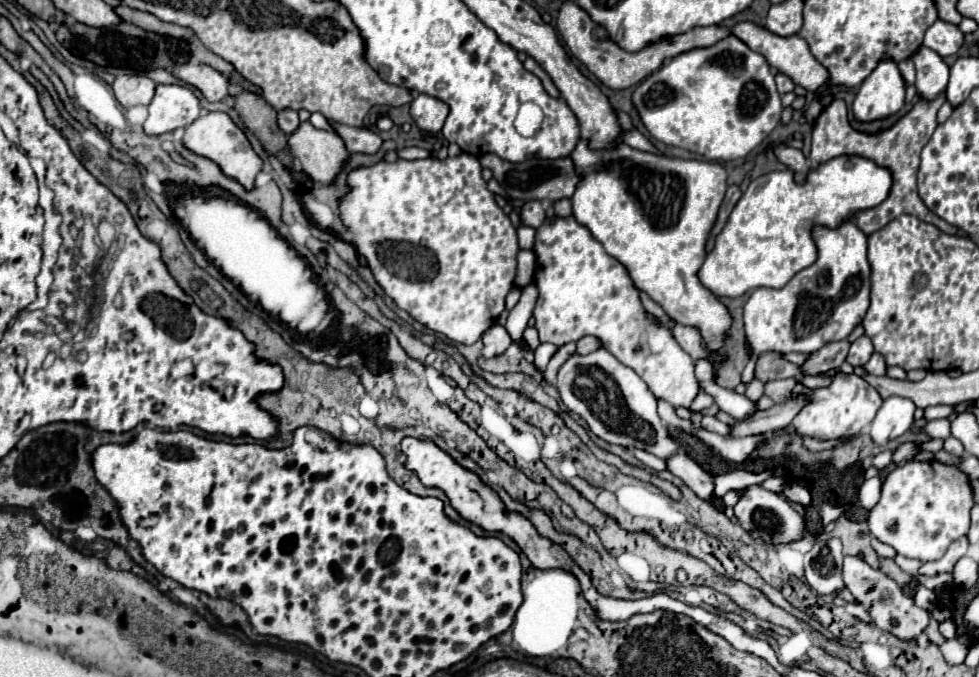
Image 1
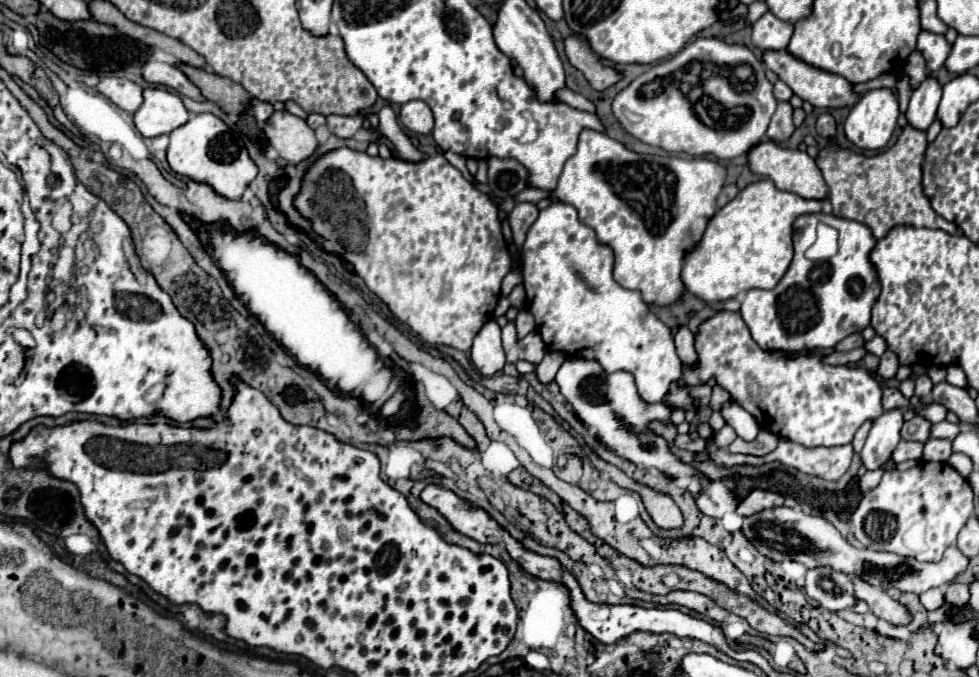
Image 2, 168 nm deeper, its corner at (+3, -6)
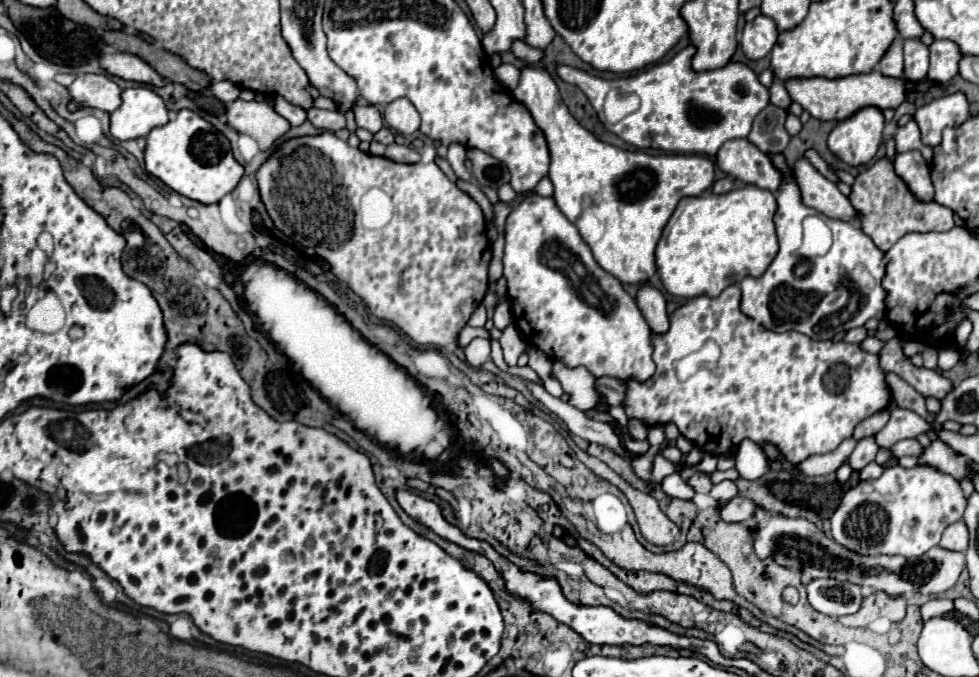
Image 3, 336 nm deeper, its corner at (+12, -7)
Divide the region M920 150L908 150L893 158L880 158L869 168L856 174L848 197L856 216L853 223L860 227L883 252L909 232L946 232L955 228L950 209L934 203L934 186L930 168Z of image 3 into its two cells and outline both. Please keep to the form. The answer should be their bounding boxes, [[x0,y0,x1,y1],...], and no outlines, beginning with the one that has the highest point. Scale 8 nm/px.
[[894,150,934,202],[847,157,955,252]]

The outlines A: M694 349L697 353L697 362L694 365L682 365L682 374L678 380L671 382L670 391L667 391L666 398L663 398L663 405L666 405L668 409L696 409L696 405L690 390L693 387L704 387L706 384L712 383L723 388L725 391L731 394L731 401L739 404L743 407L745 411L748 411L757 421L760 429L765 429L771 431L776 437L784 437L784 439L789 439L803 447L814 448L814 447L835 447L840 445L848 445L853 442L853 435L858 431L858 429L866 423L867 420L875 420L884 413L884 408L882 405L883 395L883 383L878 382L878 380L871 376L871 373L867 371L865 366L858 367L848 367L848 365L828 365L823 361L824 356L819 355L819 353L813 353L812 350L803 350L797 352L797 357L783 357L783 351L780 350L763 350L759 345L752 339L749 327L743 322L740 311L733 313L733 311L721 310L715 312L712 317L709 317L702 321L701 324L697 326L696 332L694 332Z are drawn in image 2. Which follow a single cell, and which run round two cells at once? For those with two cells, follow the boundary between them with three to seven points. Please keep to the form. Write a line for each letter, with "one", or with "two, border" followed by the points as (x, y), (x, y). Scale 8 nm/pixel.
A: one

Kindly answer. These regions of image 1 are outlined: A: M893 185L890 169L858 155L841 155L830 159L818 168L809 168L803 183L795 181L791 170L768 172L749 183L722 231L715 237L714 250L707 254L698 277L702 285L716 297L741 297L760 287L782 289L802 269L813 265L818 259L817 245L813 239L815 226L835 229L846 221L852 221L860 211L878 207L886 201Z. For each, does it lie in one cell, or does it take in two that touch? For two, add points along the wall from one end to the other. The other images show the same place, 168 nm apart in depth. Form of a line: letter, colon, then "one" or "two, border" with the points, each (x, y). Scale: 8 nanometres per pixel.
A: one

